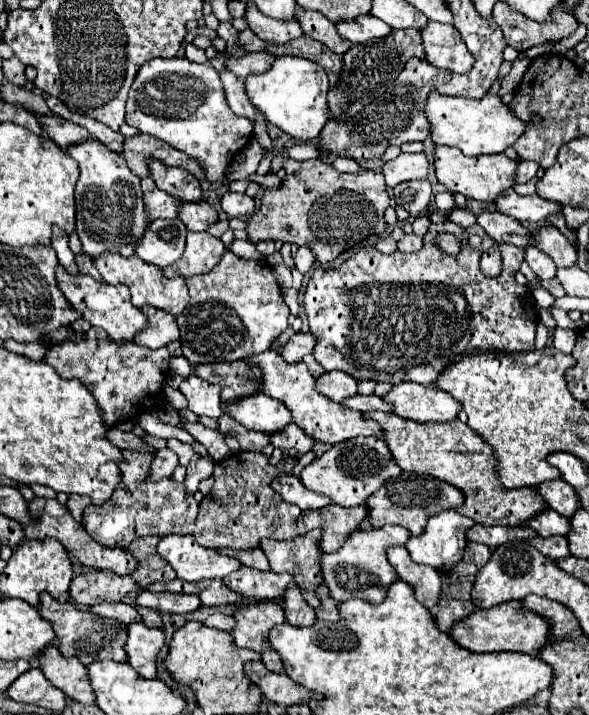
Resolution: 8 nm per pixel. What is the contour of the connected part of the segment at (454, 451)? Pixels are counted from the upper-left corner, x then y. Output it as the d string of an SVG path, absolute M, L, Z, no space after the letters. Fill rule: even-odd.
M372 411L368 417L376 419L380 427L384 427L384 441L404 471L428 473L458 487L464 493L466 503L456 511L468 515L476 523L518 527L548 509L548 503L536 489L506 489L502 485L498 479L498 459L494 457L492 447L460 419L448 423L412 423L410 419L402 419L396 413L380 411Z

